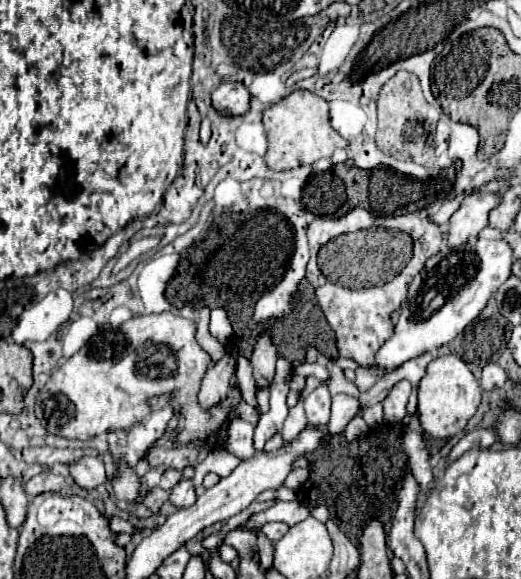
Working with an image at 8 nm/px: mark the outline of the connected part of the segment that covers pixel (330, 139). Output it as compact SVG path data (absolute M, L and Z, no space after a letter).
M295 90L287 98L269 106L263 112L263 126L269 138L265 162L271 170L291 170L301 164L313 164L321 158L331 158L337 148L347 148L347 140L329 124L327 102L309 90Z

